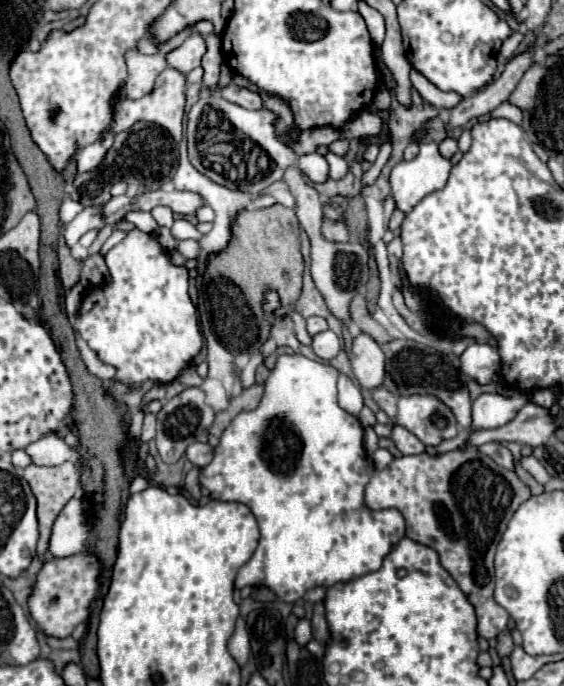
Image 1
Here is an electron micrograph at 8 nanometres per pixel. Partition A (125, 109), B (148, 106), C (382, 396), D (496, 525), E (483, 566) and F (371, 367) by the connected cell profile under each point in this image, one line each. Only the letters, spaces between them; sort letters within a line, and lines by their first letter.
A B
C
D E
F

